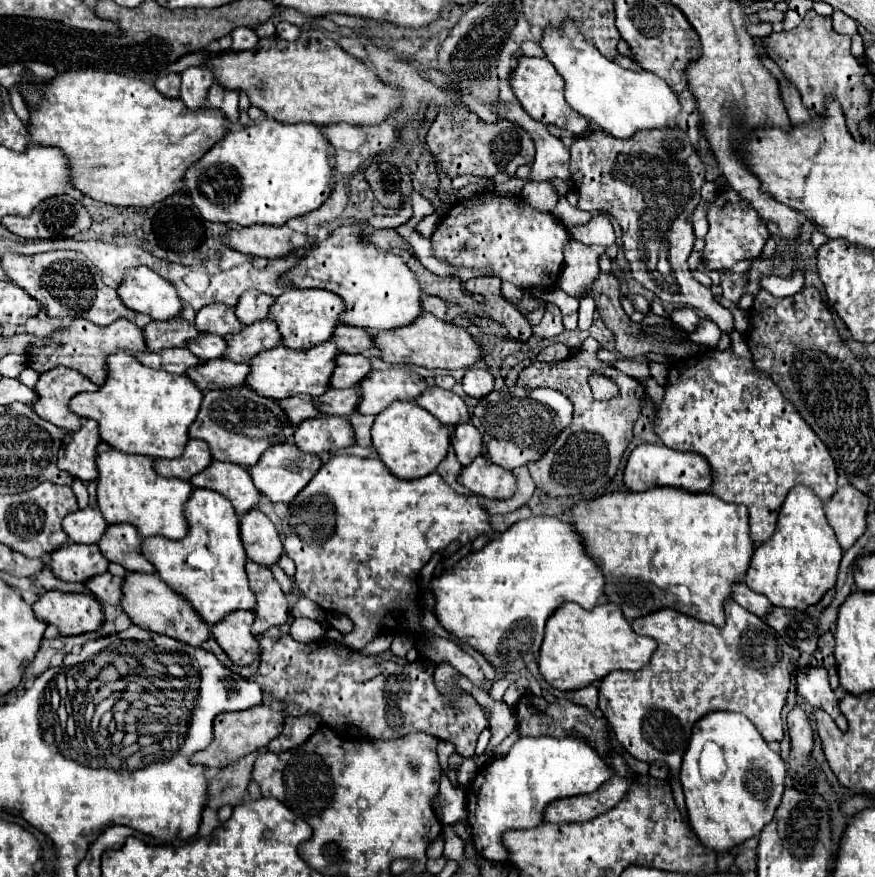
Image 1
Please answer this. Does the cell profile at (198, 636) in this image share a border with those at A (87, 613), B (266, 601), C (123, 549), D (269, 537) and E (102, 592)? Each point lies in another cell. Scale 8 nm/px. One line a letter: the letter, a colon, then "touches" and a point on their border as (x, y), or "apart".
A: apart
B: apart
C: touches (140, 572)
D: apart
E: touches (121, 591)

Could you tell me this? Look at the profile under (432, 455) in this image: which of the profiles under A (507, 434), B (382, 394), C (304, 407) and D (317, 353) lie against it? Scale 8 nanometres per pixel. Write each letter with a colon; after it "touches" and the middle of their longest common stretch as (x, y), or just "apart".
A: apart
B: touches (393, 402)
C: apart
D: apart

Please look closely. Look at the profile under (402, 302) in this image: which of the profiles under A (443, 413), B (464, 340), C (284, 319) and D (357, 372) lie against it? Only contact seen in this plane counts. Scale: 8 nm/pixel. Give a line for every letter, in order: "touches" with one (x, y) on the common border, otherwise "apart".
A: apart
B: touches (399, 327)
C: touches (327, 291)
D: apart

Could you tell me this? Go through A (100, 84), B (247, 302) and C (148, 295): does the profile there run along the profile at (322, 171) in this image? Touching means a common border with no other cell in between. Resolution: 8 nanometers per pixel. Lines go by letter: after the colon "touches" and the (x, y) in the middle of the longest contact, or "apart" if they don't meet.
A: touches (199, 159)
B: apart
C: apart

